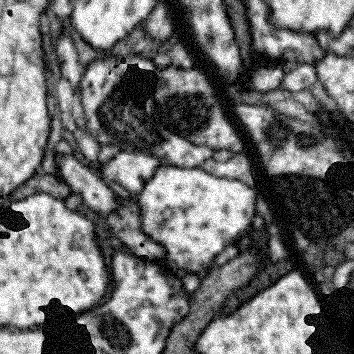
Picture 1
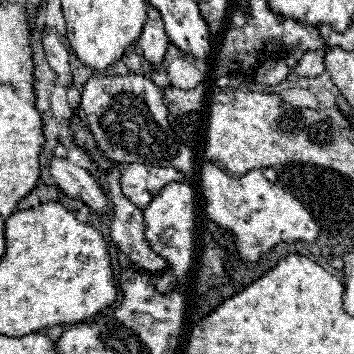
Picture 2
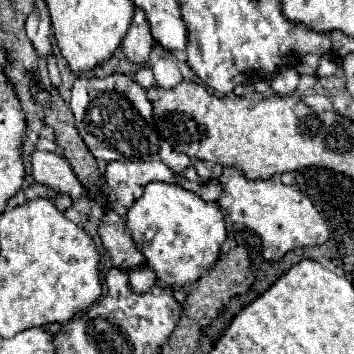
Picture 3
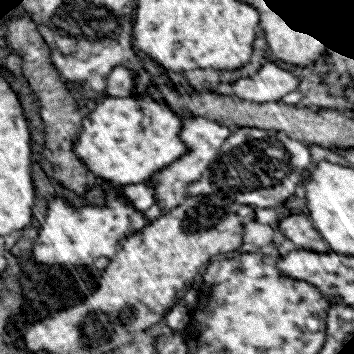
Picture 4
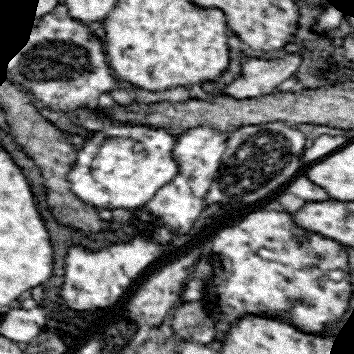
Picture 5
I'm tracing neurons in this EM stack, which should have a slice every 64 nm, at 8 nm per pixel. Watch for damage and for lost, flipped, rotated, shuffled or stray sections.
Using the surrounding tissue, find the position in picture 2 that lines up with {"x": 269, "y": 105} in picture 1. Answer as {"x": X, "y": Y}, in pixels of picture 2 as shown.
{"x": 274, "y": 92}

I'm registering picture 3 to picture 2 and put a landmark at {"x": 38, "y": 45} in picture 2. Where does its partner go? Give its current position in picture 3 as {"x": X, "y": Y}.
{"x": 26, "y": 42}

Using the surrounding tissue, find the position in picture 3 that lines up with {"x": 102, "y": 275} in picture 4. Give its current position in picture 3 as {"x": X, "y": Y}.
{"x": 300, "y": 171}

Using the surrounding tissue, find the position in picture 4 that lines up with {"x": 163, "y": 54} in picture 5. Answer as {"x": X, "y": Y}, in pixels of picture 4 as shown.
{"x": 187, "y": 38}

